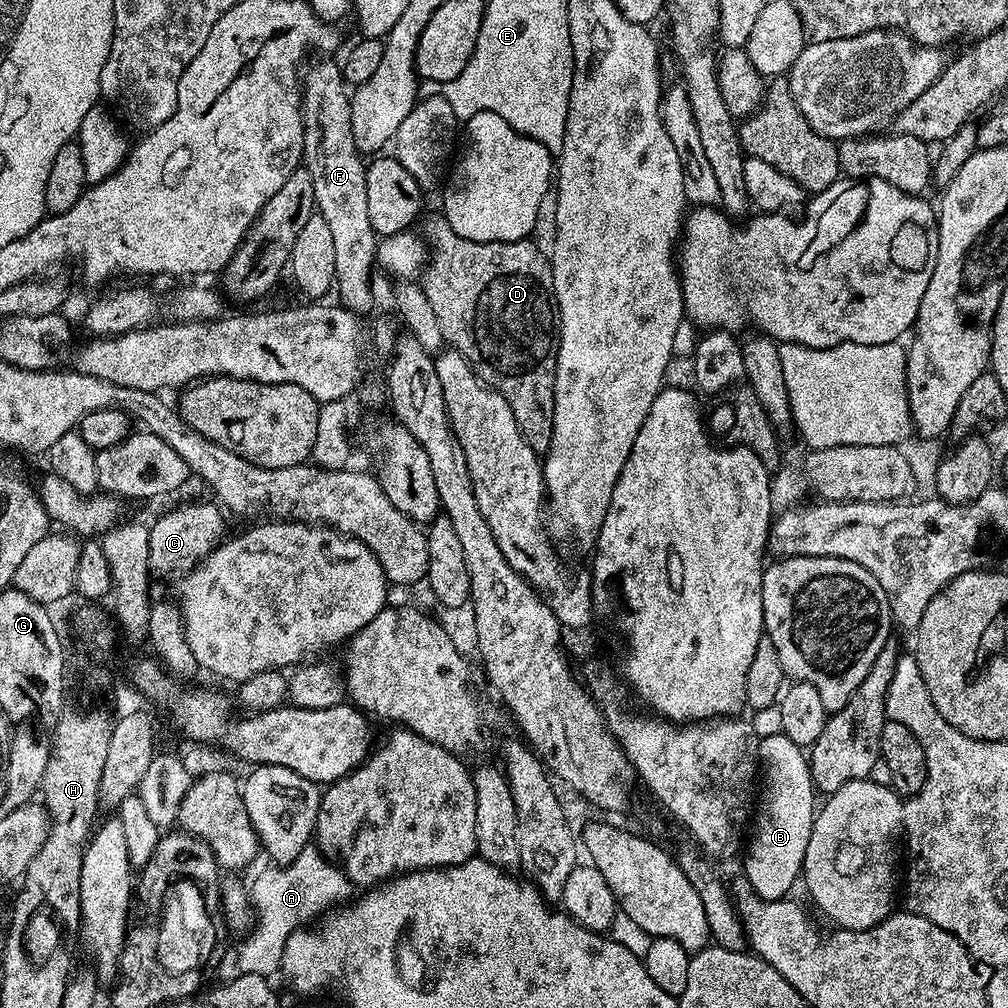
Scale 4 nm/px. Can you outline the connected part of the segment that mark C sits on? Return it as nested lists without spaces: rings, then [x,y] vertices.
[[[215,501],[198,502],[180,506],[162,515],[155,523],[149,525],[148,541],[150,542],[149,571],[153,574],[185,572],[195,568],[201,560],[213,550],[212,539],[223,541],[226,533],[226,522],[221,518],[223,509]]]

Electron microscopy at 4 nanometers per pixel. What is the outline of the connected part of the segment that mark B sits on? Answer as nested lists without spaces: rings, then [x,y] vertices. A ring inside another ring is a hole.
[[[783,734],[761,739],[758,768],[764,789],[758,792],[754,823],[743,853],[742,876],[762,899],[783,900],[798,884],[804,870],[806,846],[810,846],[812,821],[818,811],[818,793],[812,782],[812,765],[805,749],[790,742],[790,738]]]

